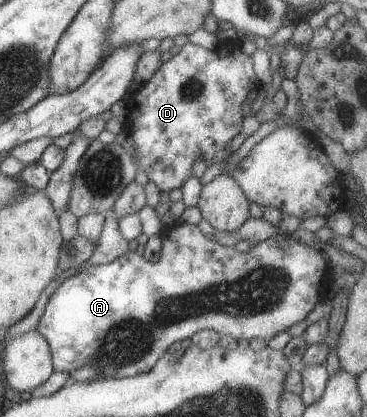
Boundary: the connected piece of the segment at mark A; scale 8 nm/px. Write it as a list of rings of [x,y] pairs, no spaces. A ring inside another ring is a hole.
[[[181,221],[174,222],[171,227],[165,228],[160,238],[162,248],[159,252],[160,258],[156,263],[149,263],[135,252],[128,251],[116,257],[111,263],[86,265],[82,271],[59,283],[58,288],[48,299],[42,317],[38,321],[38,327],[36,327],[38,334],[46,341],[49,347],[53,371],[64,371],[64,373],[68,373],[71,376],[71,381],[80,382],[102,377],[114,377],[114,379],[133,377],[138,373],[150,371],[154,363],[160,359],[160,355],[168,349],[169,345],[172,345],[175,341],[180,342],[181,340],[190,338],[194,333],[202,330],[214,331],[219,336],[230,337],[234,340],[244,339],[249,341],[253,337],[259,337],[267,341],[270,337],[274,337],[274,335],[282,331],[287,331],[296,322],[303,321],[308,313],[313,310],[316,303],[322,301],[322,298],[328,292],[331,268],[327,265],[324,257],[311,247],[306,247],[306,245],[302,245],[302,243],[298,243],[298,241],[294,241],[292,238],[288,239],[288,237],[284,237],[281,234],[271,236],[261,243],[254,244],[254,247],[248,249],[246,253],[240,253],[232,247],[214,243],[214,241],[211,241],[206,235],[202,234],[197,225]]]

